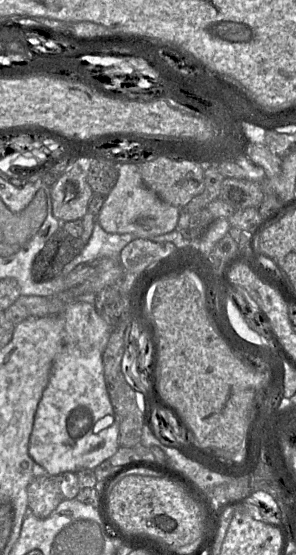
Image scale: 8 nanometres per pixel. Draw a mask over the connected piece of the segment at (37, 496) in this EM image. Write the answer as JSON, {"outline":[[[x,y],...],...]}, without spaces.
{"outline":[[[34,462],[34,478],[27,487],[29,511],[40,519],[47,518],[64,499],[57,482],[57,476],[49,476],[47,471]]]}

